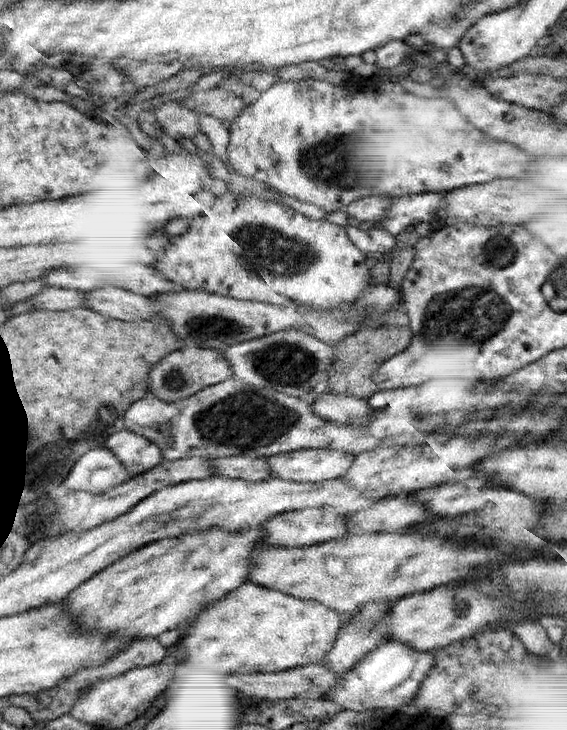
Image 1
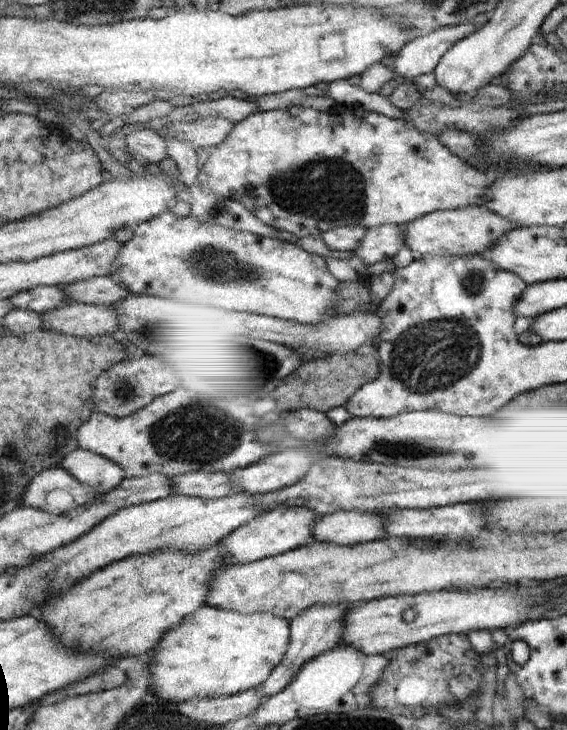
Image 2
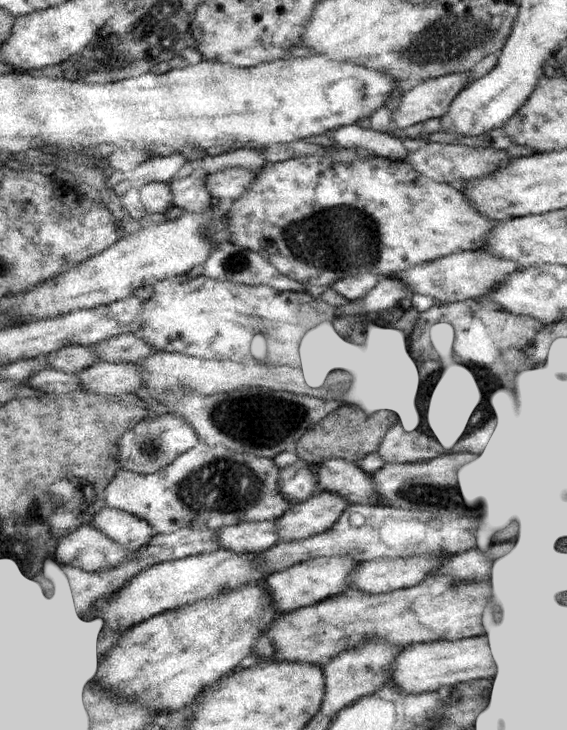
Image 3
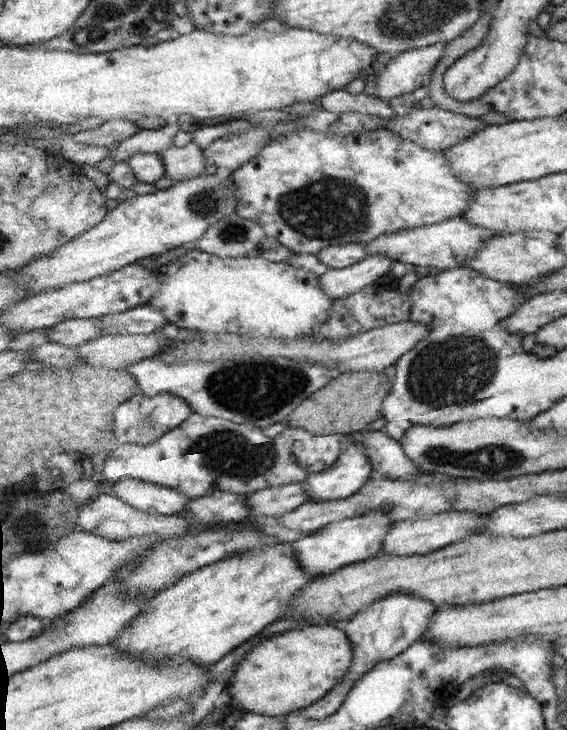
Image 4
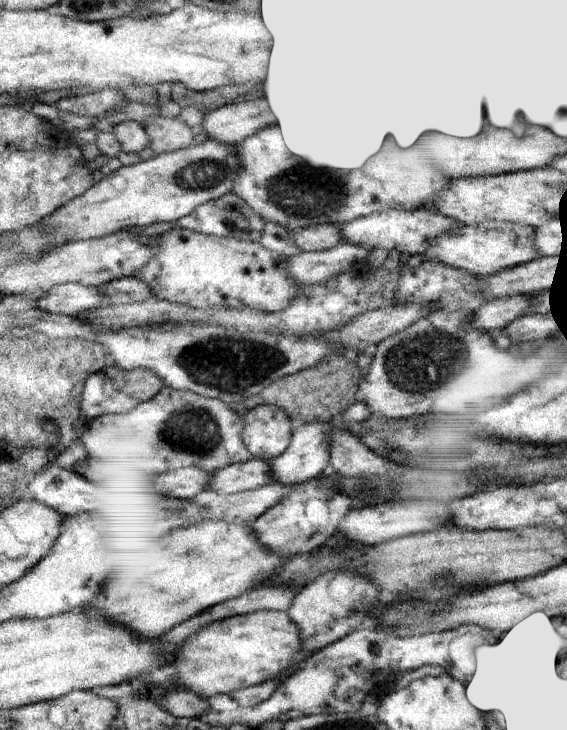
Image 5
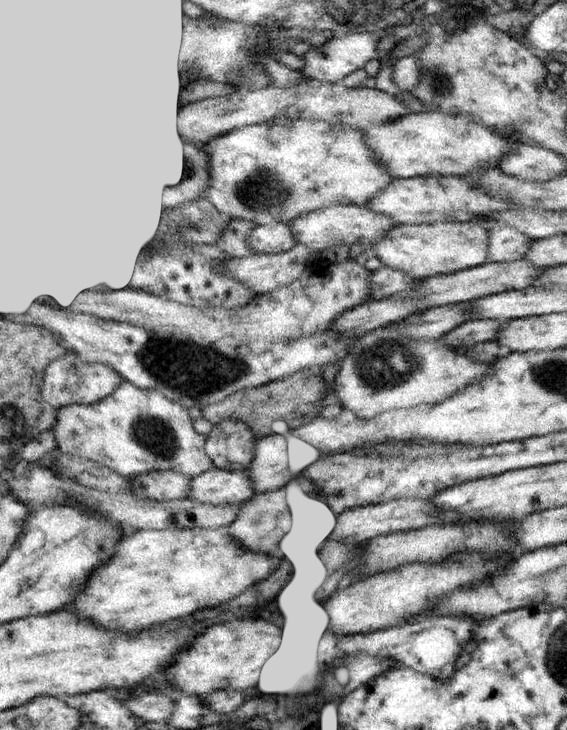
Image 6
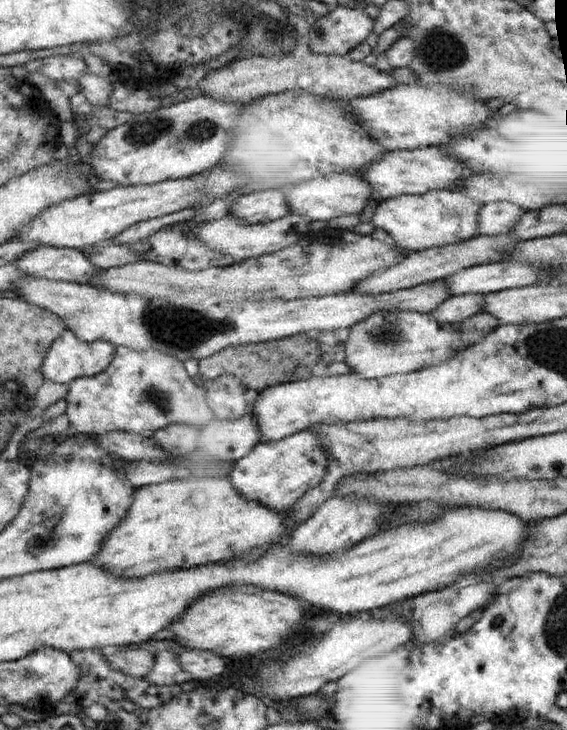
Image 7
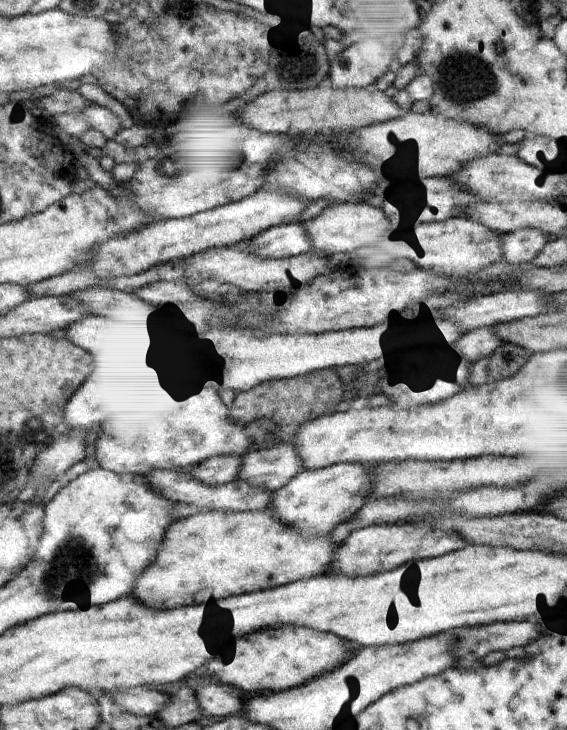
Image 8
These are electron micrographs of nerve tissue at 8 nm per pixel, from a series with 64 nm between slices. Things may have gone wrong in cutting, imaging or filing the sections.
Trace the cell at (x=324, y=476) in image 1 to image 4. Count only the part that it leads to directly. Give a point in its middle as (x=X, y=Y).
(x=352, y=472)

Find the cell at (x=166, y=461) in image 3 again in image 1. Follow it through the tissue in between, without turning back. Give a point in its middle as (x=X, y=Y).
(x=183, y=375)

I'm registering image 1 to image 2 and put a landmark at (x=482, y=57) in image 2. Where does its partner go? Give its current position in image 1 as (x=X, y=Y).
(x=513, y=29)

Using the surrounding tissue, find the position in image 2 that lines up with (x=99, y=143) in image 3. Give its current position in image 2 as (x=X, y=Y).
(x=86, y=84)

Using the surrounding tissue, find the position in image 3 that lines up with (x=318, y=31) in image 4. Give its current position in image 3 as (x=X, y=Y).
(x=325, y=61)

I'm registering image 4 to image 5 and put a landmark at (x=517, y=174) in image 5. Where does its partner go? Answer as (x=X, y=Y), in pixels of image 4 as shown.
(x=529, y=181)

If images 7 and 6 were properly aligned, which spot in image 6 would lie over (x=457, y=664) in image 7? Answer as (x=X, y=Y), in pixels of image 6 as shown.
(x=455, y=692)

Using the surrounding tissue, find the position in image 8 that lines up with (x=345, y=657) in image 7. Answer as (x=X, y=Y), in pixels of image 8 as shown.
(x=373, y=686)

